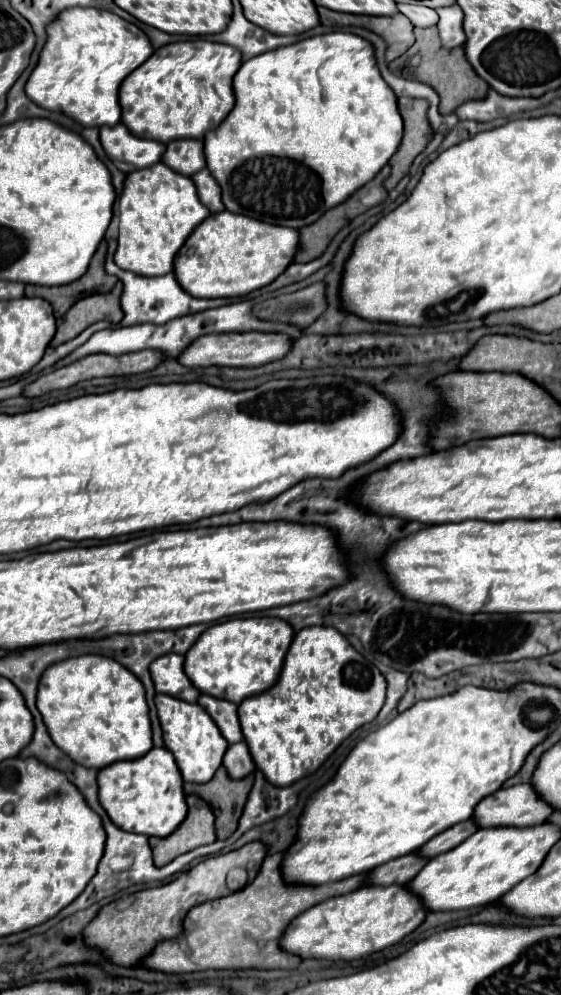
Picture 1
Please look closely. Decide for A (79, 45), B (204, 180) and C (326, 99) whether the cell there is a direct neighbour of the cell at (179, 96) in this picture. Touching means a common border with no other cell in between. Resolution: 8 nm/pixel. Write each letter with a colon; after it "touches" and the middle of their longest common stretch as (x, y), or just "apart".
A: touches (124, 79)
B: apart
C: touches (232, 107)

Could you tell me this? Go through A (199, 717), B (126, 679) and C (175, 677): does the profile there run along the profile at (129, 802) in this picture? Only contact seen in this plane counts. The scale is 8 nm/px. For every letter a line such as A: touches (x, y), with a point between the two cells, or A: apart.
A: touches (175, 763)
B: touches (125, 759)
C: apart

